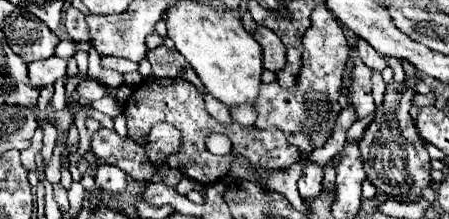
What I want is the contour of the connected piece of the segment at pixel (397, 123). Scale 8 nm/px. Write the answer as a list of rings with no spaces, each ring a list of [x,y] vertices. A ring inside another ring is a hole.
[[[387,84],[385,104],[379,110],[375,110],[375,120],[365,130],[359,146],[361,146],[367,178],[373,182],[373,186],[381,194],[387,194],[389,198],[395,198],[399,202],[413,202],[419,200],[421,190],[431,184],[431,176],[429,176],[431,158],[417,134],[413,118],[409,116],[411,98],[415,92],[413,88],[405,92],[399,90],[403,90],[401,84]]]

